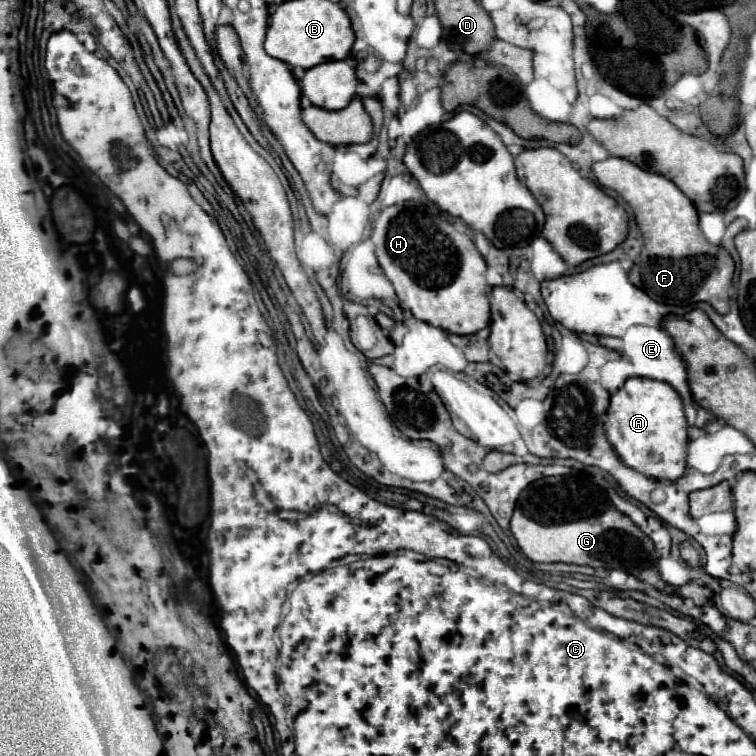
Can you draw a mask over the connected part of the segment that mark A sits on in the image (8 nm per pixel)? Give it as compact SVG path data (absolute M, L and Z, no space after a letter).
M628 378L622 388L612 392L606 410L606 438L622 462L656 480L678 480L686 472L688 424L680 394L660 380Z

